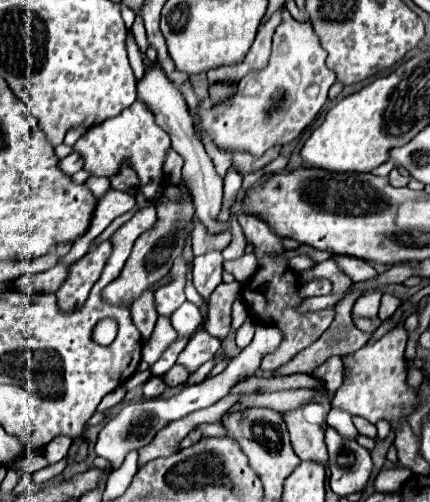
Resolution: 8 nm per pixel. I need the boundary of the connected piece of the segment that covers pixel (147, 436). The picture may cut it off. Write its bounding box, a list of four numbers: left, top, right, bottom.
[94,324,282,468]

